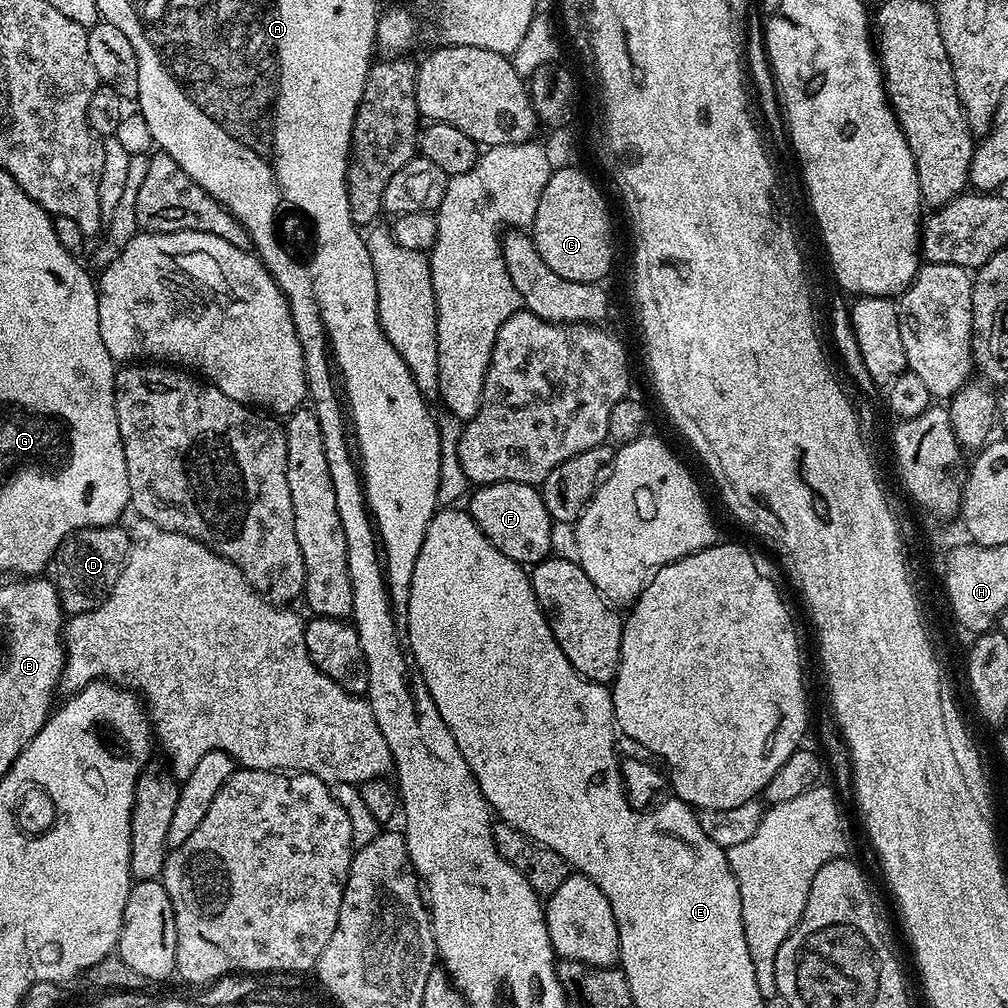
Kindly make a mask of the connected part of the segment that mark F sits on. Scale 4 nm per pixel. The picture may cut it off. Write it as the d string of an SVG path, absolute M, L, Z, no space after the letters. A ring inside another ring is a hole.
M498 482L477 487L473 492L470 496L472 501L466 504L466 510L474 518L482 534L490 538L490 542L499 552L506 554L506 558L518 562L521 566L535 566L548 559L553 551L554 521L543 495L533 485Z

